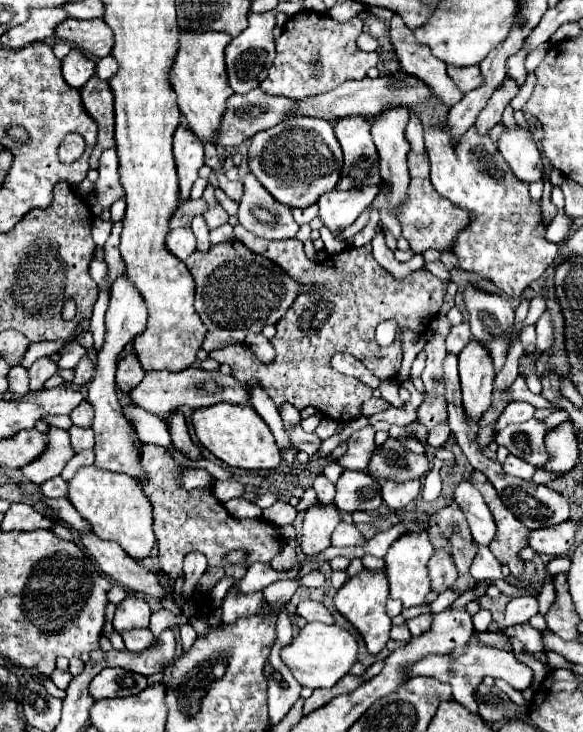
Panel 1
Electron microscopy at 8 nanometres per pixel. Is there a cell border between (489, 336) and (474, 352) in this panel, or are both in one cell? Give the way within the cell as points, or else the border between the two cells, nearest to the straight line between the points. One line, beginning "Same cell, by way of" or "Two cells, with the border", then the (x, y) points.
Two cells, with the border (472, 338), (477, 339), (477, 341), (480, 341), (489, 350), (489, 353), (493, 358), (496, 374)

